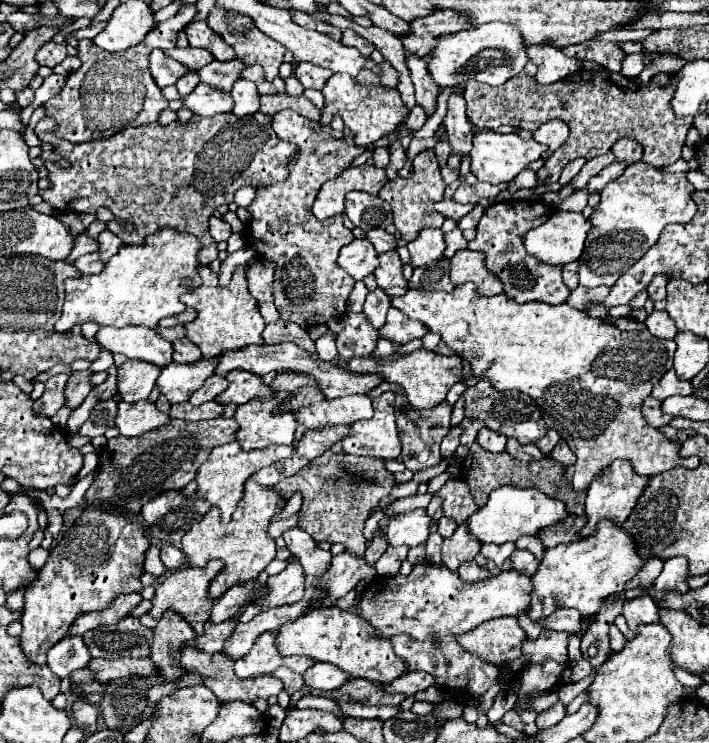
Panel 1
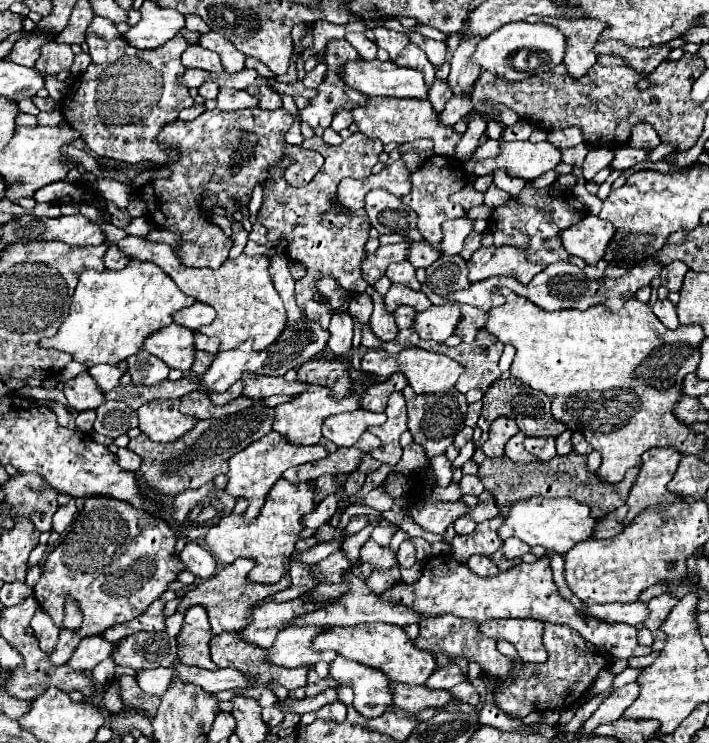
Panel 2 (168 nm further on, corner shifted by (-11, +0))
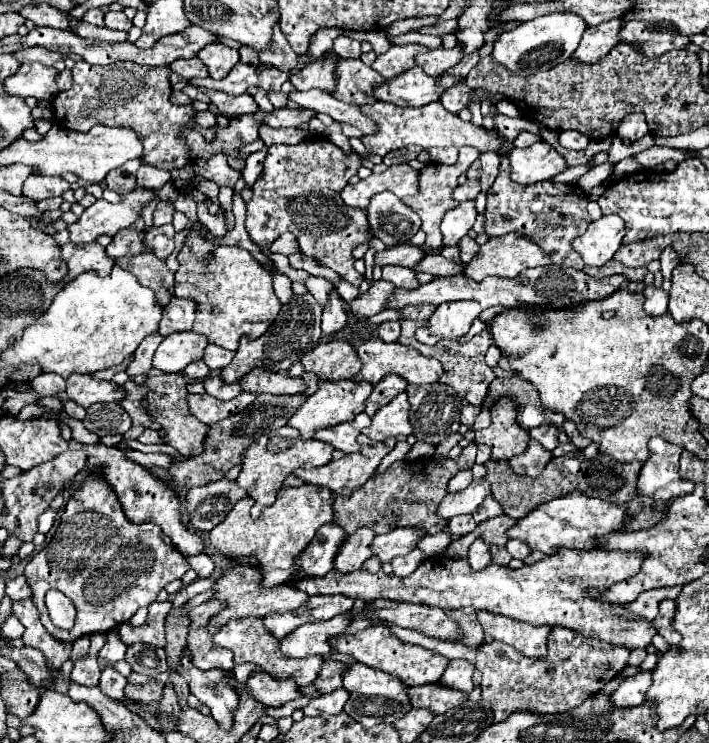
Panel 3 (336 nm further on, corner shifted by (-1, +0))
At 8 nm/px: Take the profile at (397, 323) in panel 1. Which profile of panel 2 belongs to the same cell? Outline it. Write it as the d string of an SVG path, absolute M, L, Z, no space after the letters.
M432 305L430 309L416 315L414 329L422 339L446 341L460 323L462 313L458 305Z

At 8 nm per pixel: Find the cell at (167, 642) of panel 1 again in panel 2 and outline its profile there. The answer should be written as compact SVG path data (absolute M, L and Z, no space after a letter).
M200 605L190 607L186 611L186 619L178 635L180 661L202 667L202 669L216 671L218 665L210 659L210 639L212 639L212 633L210 633L206 609Z

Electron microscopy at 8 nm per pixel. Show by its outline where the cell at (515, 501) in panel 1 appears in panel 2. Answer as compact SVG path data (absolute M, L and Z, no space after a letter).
M536 497L536 499L528 499L528 501L520 501L520 503L512 505L504 527L500 527L500 537L502 539L518 537L532 547L542 545L548 551L556 551L556 553L564 555L576 543L590 539L596 529L596 523L598 523L598 517L592 517L590 507L578 503L576 499Z

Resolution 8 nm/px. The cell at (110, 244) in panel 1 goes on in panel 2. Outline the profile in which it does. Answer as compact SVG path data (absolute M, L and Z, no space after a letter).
M130 235L118 241L118 247L132 259L138 259L138 261L148 259L156 263L158 267L164 269L164 273L168 273L174 279L180 291L202 303L212 305L216 309L216 321L212 321L206 327L200 327L198 331L208 337L218 337L222 343L222 351L238 347L248 337L254 337L256 351L262 351L264 347L268 347L268 343L276 341L276 337L286 325L286 311L284 311L282 299L278 297L272 285L272 277L268 273L268 267L270 267L268 257L260 257L260 255L248 257L242 253L236 259L226 259L222 267L214 271L214 269L184 267L166 243L150 243L142 237Z

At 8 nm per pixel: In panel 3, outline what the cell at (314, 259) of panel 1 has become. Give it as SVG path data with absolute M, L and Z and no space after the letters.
M310 139L298 145L270 145L246 211L250 239L256 245L270 247L280 233L290 231L296 235L304 255L350 279L354 287L360 287L364 277L354 269L352 251L370 237L370 227L362 209L344 205L340 189L358 173L362 159L356 151L344 153L328 139Z

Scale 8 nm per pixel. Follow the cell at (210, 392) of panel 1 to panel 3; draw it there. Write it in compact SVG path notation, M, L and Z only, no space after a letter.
M210 373L210 375L202 381L202 385L204 385L206 393L210 393L212 397L222 399L222 401L234 399L236 395L240 395L240 393L242 393L242 389L240 389L240 385L238 385L238 383L230 383L230 385L226 385L226 383L220 379L220 375L218 375L218 373Z

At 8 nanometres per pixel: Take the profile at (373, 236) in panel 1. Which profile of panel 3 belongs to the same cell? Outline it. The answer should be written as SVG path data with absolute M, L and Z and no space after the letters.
M424 251L424 257L412 267L416 273L430 273L430 275L438 275L438 277L446 277L446 275L456 275L456 273L464 273L464 265L456 265L450 263L448 259L444 259L440 253L434 251Z

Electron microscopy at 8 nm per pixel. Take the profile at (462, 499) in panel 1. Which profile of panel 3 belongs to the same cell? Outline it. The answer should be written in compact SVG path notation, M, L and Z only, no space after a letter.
M488 495L488 497L482 501L482 505L478 507L478 511L472 513L472 517L474 517L476 523L486 521L486 519L490 519L490 517L498 517L498 515L502 515L502 507L500 507L500 503L498 503L492 495Z

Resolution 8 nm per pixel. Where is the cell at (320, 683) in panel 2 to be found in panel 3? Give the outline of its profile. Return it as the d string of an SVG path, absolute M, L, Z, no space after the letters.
M326 659L322 663L318 677L314 679L314 685L320 693L332 693L334 689L342 687L342 663L334 659Z

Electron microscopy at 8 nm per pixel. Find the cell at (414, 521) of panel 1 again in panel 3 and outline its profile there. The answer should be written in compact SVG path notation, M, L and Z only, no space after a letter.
M474 479L466 489L446 495L444 501L438 505L436 513L446 521L462 513L472 513L488 493L490 493L490 485L484 479Z

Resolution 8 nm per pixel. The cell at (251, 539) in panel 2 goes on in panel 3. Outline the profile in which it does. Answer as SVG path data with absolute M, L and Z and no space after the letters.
M314 485L280 487L276 501L270 507L264 507L258 519L250 517L253 504L251 497L238 501L226 519L208 533L208 543L228 559L254 557L262 573L262 585L276 587L294 573L294 557L312 541L316 529L332 521L332 497L330 491L326 491L324 499L324 489Z

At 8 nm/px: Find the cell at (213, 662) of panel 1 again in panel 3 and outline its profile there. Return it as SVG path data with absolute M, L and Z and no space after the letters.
M246 617L246 619L236 619L230 621L228 625L220 627L220 631L216 635L212 635L214 645L218 647L226 647L234 653L234 663L254 663L258 667L262 667L270 677L274 679L294 679L294 683L298 683L300 687L310 685L316 675L318 669L322 665L322 657L304 657L304 659L288 659L278 651L278 641L270 637L270 633L266 631L266 627L262 625L262 619L256 617Z

